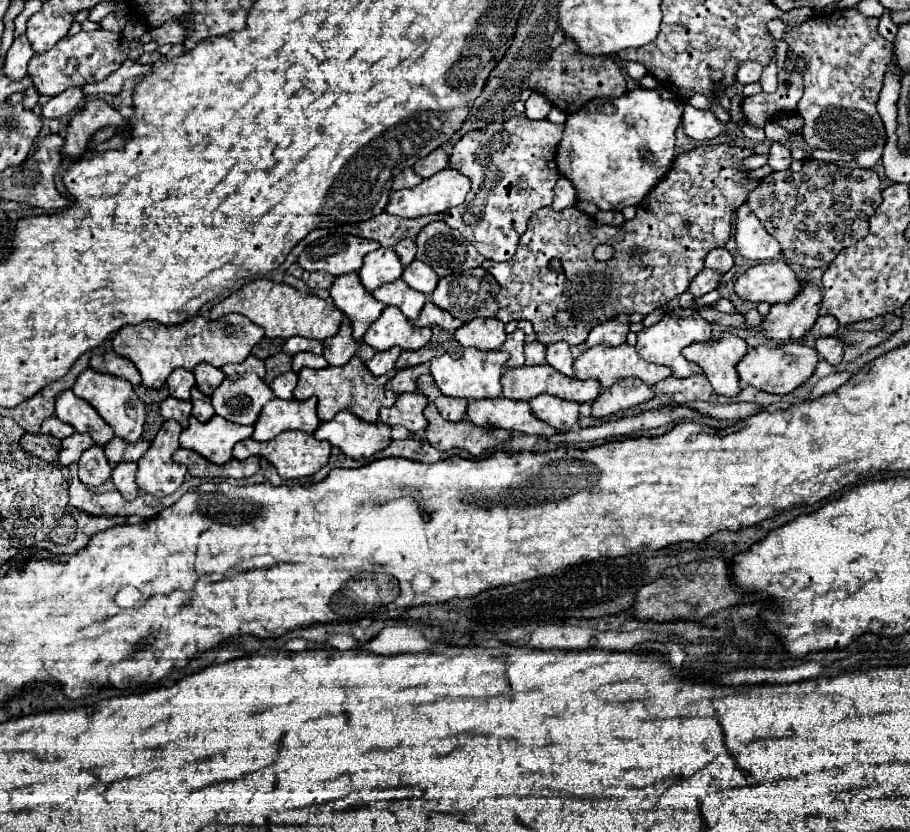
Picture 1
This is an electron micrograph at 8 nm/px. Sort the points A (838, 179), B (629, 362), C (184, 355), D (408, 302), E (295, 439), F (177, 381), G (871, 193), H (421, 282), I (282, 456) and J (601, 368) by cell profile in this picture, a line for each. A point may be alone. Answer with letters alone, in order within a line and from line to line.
A G
B J
C
D
E I
F
H

